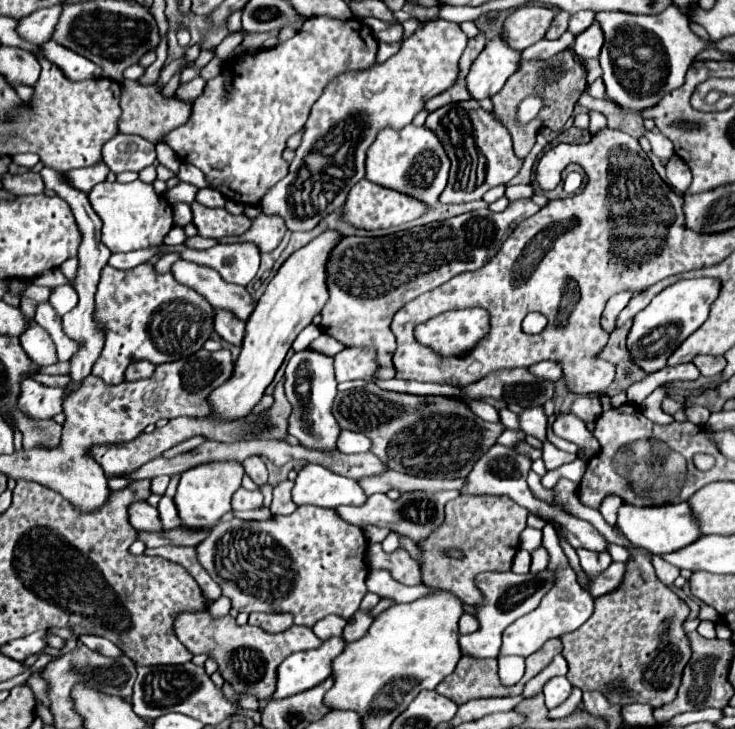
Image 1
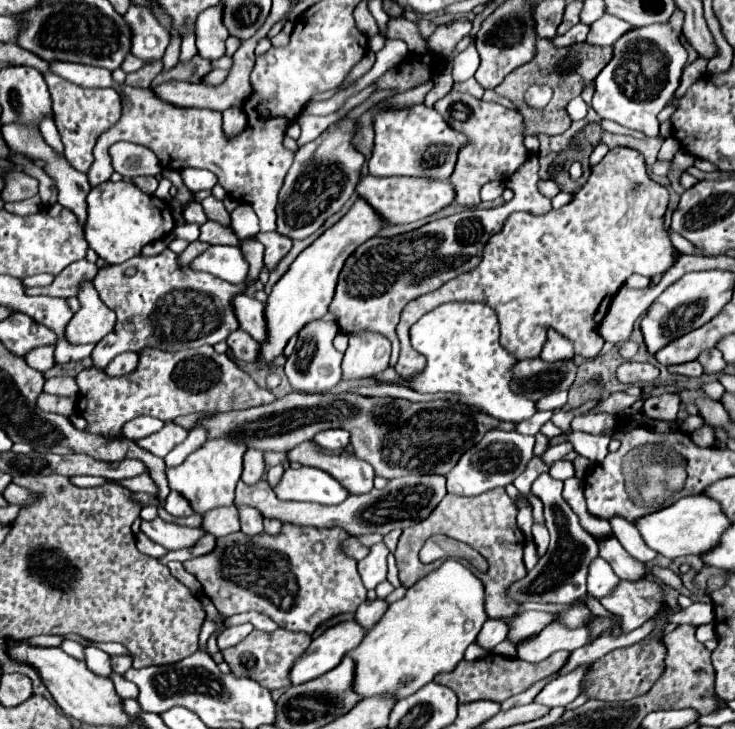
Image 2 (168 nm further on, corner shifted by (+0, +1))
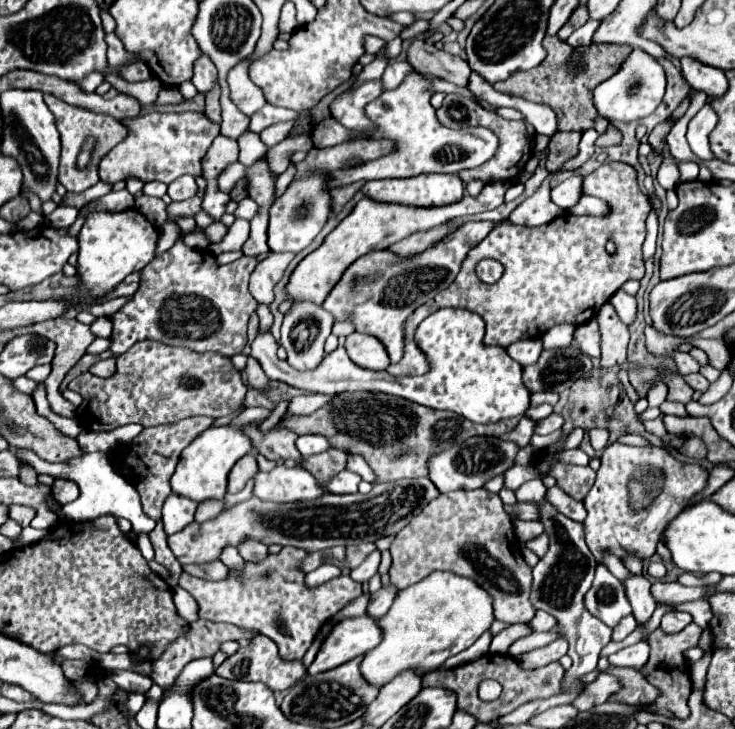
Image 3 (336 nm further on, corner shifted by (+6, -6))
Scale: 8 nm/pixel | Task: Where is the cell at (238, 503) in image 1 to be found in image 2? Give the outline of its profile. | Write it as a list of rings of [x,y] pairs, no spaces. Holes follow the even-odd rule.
[[[238,506],[240,510],[240,530],[244,534],[262,534],[264,532],[264,524],[262,524],[262,514],[252,508],[252,506]]]

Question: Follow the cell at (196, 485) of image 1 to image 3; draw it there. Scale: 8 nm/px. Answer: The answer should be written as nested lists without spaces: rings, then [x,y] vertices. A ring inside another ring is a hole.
[[[230,425],[206,429],[182,451],[178,467],[174,475],[170,477],[172,493],[184,495],[196,503],[202,503],[206,499],[222,501],[226,495],[226,483],[228,483],[228,473],[232,465],[250,451],[252,451],[252,441],[240,429],[230,427]]]

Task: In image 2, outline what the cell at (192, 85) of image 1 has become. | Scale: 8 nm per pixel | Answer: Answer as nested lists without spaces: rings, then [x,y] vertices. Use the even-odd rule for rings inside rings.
[[[213,69],[210,73],[208,73],[203,79],[202,82],[209,84],[211,86],[217,86],[224,82],[228,75],[228,70],[222,69]]]

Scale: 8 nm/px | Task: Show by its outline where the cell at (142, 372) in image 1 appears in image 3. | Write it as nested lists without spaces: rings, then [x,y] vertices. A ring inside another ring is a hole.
[[[108,357],[108,359],[102,359],[102,361],[94,363],[94,365],[90,367],[90,373],[98,375],[98,377],[102,377],[102,379],[112,377],[112,375],[116,373],[116,359],[114,359],[114,357]]]

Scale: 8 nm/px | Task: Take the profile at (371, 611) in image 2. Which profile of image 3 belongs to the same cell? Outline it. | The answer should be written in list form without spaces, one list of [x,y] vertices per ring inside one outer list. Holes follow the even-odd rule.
[[[390,585],[390,587],[382,587],[380,591],[376,591],[376,593],[372,593],[370,595],[370,603],[368,603],[368,615],[372,617],[372,619],[380,619],[380,617],[384,617],[386,615],[386,611],[390,609],[390,605],[392,605],[392,601],[394,601],[394,597],[396,597],[396,589]]]

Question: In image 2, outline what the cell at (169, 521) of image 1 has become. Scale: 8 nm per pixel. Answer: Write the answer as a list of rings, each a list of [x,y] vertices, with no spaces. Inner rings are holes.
[[[170,492],[168,494],[164,508],[166,508],[168,514],[172,514],[176,518],[186,518],[186,516],[194,514],[194,510],[190,508],[190,502],[182,494],[178,494],[178,492]]]

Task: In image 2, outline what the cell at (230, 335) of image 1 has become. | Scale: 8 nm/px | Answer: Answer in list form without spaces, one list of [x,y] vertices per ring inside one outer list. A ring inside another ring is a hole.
[[[244,330],[232,332],[232,336],[228,336],[226,342],[228,342],[232,354],[236,356],[236,360],[260,362],[260,344],[250,334],[246,334]]]

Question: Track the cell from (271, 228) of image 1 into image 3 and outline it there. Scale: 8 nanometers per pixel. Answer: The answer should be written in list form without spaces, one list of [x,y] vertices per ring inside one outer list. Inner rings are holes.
[[[268,253],[268,257],[256,265],[250,277],[250,293],[256,301],[270,305],[270,301],[274,299],[272,289],[280,281],[282,273],[286,271],[292,259],[294,253]]]

